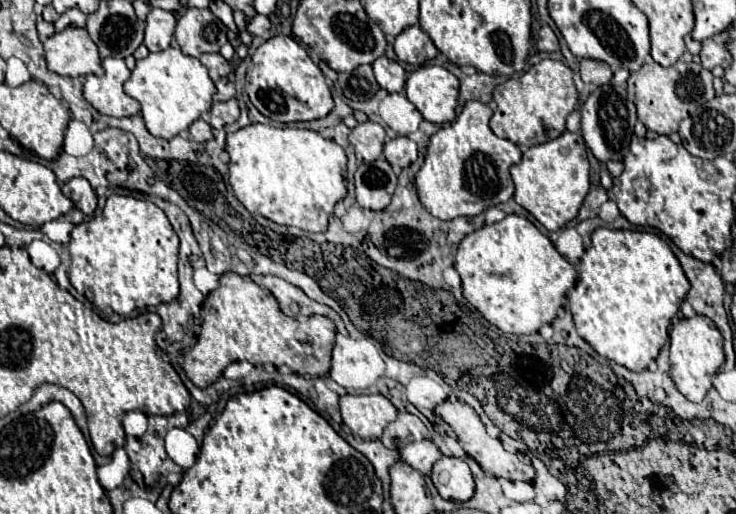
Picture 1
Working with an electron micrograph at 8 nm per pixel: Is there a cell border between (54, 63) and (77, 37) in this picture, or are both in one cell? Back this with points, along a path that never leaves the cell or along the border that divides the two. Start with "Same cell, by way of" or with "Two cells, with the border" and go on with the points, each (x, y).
Same cell, by way of (68, 51)

